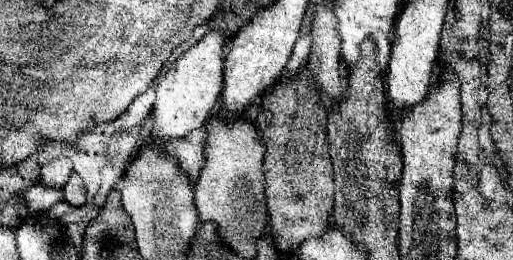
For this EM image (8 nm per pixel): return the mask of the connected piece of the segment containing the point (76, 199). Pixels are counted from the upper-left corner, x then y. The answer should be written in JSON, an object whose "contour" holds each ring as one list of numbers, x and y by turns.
{"contour":[[71,174,65,190,65,200,71,204,71,206,83,206,85,200,87,200,87,194,85,194,85,186,83,186,83,180,79,178,79,174]]}

